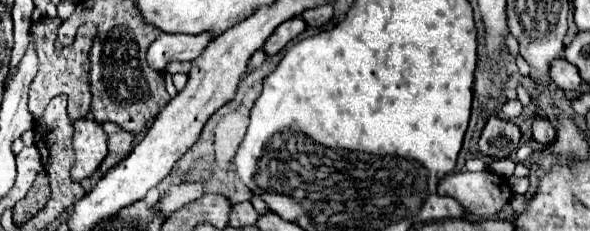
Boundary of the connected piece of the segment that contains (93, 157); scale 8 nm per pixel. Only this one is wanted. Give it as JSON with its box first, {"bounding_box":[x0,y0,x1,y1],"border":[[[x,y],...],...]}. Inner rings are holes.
{"bounding_box":[71,118,107,182],"border":[[[81,118],[73,122],[73,154],[75,162],[71,168],[71,178],[81,182],[89,178],[107,154],[107,138],[101,126],[91,118]]]}

